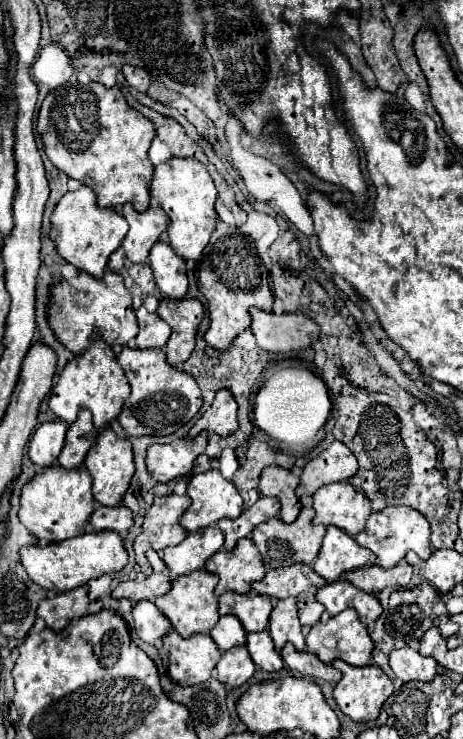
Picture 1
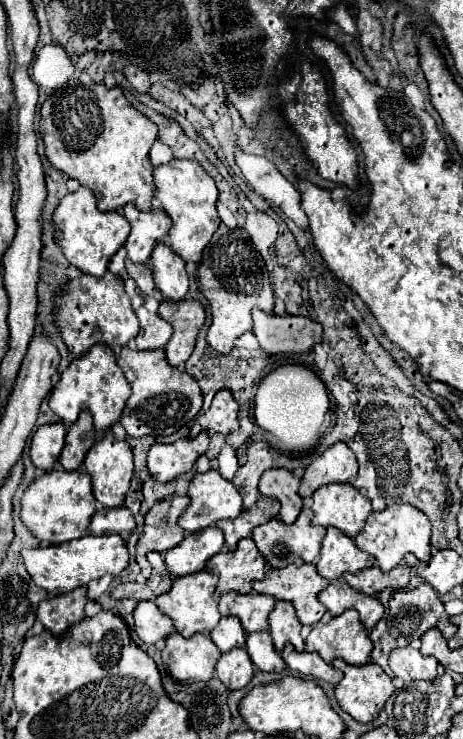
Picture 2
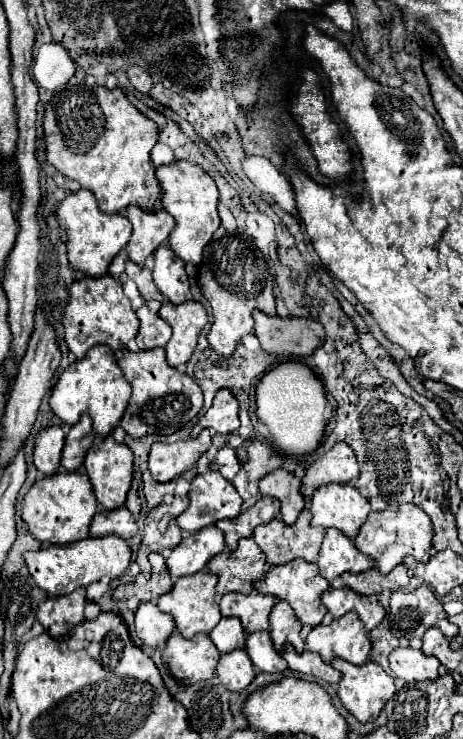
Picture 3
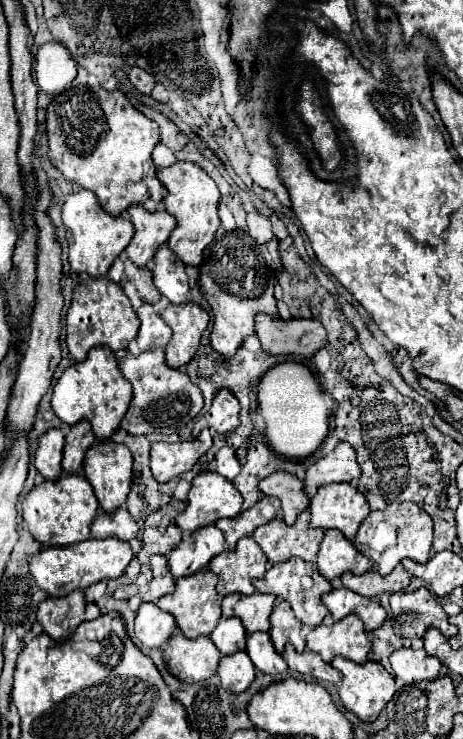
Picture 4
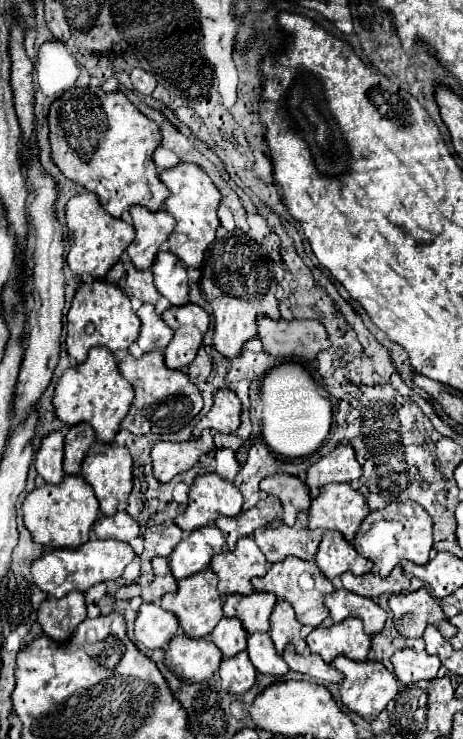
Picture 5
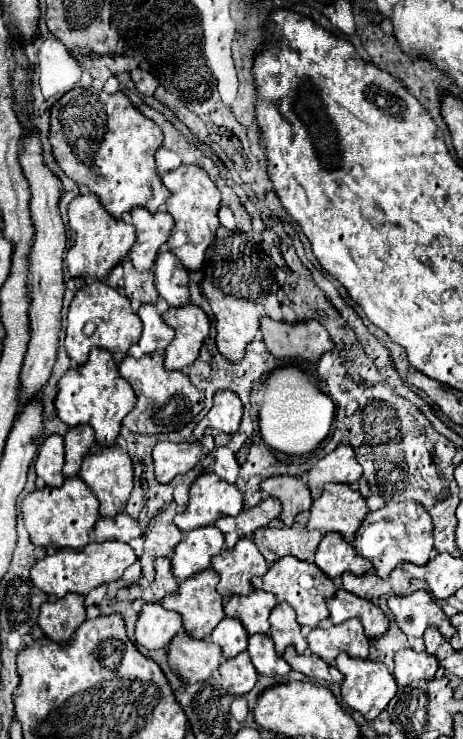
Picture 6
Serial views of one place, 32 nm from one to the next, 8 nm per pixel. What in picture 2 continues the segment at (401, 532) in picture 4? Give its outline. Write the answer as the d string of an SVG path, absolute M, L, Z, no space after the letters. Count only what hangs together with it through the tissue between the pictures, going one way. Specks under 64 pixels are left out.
M392 504L382 512L372 512L368 516L366 526L362 528L362 532L354 538L354 542L356 542L358 548L370 552L384 572L398 566L398 562L408 552L414 552L418 556L418 560L426 562L432 554L432 548L430 548L430 520L426 518L426 514L412 508L410 504Z

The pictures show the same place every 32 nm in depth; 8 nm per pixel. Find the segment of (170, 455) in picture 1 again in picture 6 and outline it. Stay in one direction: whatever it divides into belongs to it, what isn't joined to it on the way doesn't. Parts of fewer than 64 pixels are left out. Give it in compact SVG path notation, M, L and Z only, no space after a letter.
M210 430L204 432L204 438L198 442L158 442L152 450L154 474L156 480L168 484L174 476L192 470L202 454L208 454L214 448L214 436Z

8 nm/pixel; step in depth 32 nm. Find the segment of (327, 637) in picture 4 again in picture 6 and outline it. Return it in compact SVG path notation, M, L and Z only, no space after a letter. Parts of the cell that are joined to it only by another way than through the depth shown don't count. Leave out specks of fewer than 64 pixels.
M352 618L344 624L314 628L308 634L308 648L332 664L340 652L346 652L352 658L368 658L370 640L362 630L360 620Z

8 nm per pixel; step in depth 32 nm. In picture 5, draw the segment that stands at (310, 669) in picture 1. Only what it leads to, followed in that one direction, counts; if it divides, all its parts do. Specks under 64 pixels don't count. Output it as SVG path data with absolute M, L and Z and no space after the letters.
M288 646L282 656L288 662L290 670L306 674L320 682L334 682L334 668L330 664L326 664L318 654L312 654L312 652L296 654L296 650L292 646Z

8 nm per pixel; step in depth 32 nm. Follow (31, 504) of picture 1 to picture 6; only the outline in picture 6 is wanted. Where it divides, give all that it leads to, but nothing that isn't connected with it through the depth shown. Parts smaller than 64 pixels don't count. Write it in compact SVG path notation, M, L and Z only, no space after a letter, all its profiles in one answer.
M78 476L66 478L60 488L44 486L28 494L22 500L22 516L24 526L34 544L44 548L72 548L72 550L80 550L90 542L92 528L100 518L96 496L92 496L92 490Z

